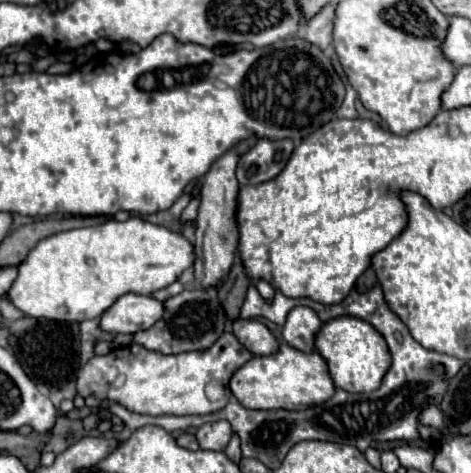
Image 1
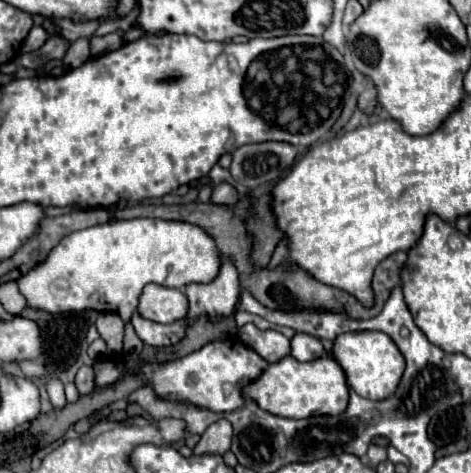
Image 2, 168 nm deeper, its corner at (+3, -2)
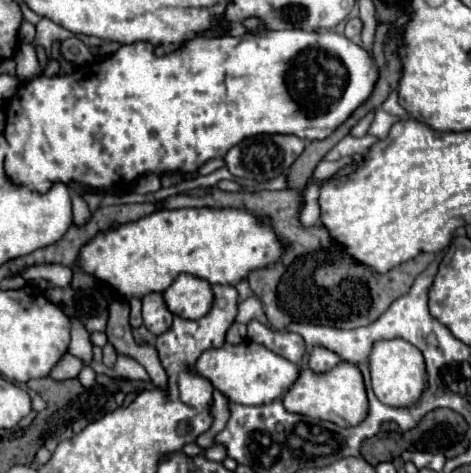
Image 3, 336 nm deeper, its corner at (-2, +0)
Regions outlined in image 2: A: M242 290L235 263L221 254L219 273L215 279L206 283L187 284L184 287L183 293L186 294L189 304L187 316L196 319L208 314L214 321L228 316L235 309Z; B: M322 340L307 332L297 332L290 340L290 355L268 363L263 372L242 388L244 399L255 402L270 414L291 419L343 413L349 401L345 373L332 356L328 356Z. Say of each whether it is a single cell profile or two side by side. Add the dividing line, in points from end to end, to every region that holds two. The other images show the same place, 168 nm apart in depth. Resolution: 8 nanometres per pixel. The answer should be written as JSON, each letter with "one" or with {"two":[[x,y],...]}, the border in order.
{"A":"one","B":{"two":[[325,353],[308,361],[300,361],[289,355]]}}

